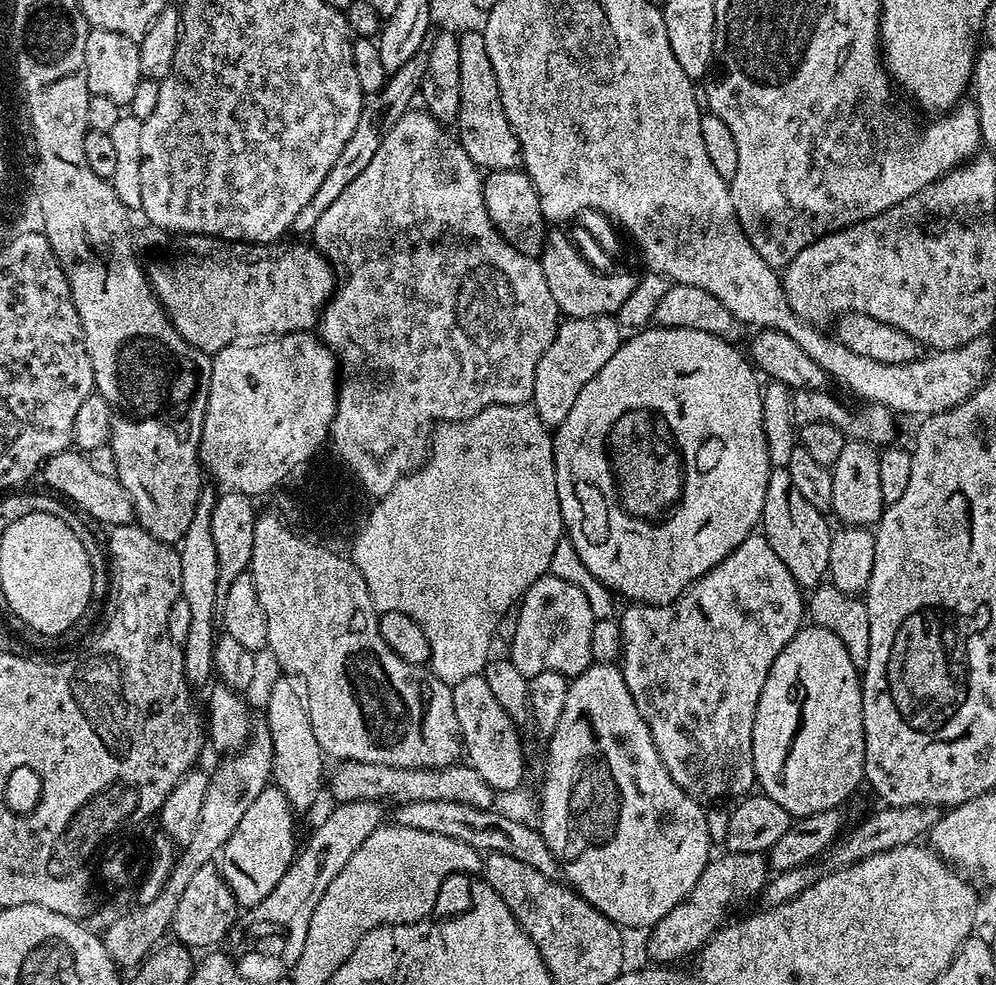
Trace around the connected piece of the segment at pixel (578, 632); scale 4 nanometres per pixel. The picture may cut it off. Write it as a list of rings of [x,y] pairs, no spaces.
[[[545,574],[524,591],[519,605],[518,630],[510,642],[510,658],[524,676],[557,672],[575,678],[594,663],[593,636],[598,621],[591,613],[586,594],[578,586]]]

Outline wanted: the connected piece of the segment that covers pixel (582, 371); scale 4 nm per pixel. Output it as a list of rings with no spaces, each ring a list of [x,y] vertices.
[[[609,315],[605,320],[596,320],[593,316],[568,318],[557,327],[546,354],[542,354],[536,367],[530,401],[544,425],[555,426],[566,422],[566,414],[570,414],[574,398],[582,394],[582,386],[586,386],[586,382],[590,382],[590,378],[594,378],[594,374],[598,374],[598,370],[602,370],[602,366],[606,366],[610,358],[614,358],[614,354],[620,349],[614,339],[615,327]]]

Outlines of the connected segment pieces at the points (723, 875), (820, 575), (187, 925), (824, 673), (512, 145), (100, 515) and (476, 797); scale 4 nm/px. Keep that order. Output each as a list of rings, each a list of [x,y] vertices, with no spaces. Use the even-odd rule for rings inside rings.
[[[730,852],[724,856],[709,859],[702,870],[694,890],[670,914],[663,916],[650,929],[652,937],[648,940],[649,961],[660,966],[671,965],[671,960],[680,960],[683,956],[699,953],[700,949],[716,935],[718,929],[725,923],[724,911],[732,904],[732,899],[739,892],[748,896],[759,897],[765,884],[770,879],[770,869],[767,859],[759,852]]]
[[[773,467],[766,482],[766,502],[762,517],[762,535],[768,539],[774,554],[782,558],[786,570],[795,578],[797,584],[804,590],[815,590],[828,576],[830,562],[830,542],[833,529],[828,528],[829,517],[819,512],[802,493],[794,487],[787,467]]]
[[[210,863],[194,873],[194,878],[190,878],[190,884],[182,893],[182,898],[178,898],[178,908],[174,910],[170,932],[179,943],[189,950],[197,950],[196,948],[212,950],[219,945],[216,943],[231,928],[233,931],[237,920],[236,895],[230,890],[230,886],[224,880],[219,867],[215,863]]]
[[[801,627],[774,658],[754,714],[752,749],[759,791],[778,802],[789,816],[799,818],[840,808],[843,800],[850,799],[856,787],[865,783],[861,683],[861,673],[850,662],[842,638],[825,628]]]
[[[488,70],[484,72],[484,80],[480,76],[466,78],[462,82],[462,98],[460,99],[460,115],[458,142],[466,150],[466,154],[476,163],[476,167],[488,172],[498,170],[519,169],[524,163],[520,153],[520,143],[506,118],[506,110],[502,106],[502,98],[498,90],[498,78]]]
[[[69,450],[54,454],[44,463],[42,470],[48,473],[43,483],[47,484],[52,480],[47,487],[79,509],[85,517],[93,516],[98,523],[108,524],[107,526],[133,523],[134,513],[130,494],[126,494],[126,490],[120,485],[115,475],[109,476],[106,480],[104,480],[106,474],[96,476],[98,471],[94,470],[83,451]]]
[[[368,760],[343,761],[344,765],[332,776],[332,792],[337,801],[374,800],[377,802],[462,802],[479,808],[491,808],[494,789],[471,764],[457,762],[445,768],[399,768],[372,764]]]

